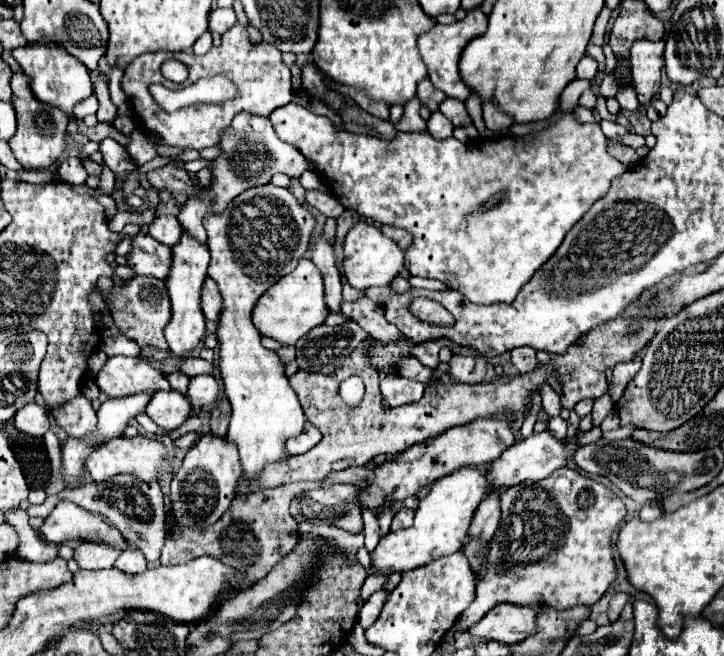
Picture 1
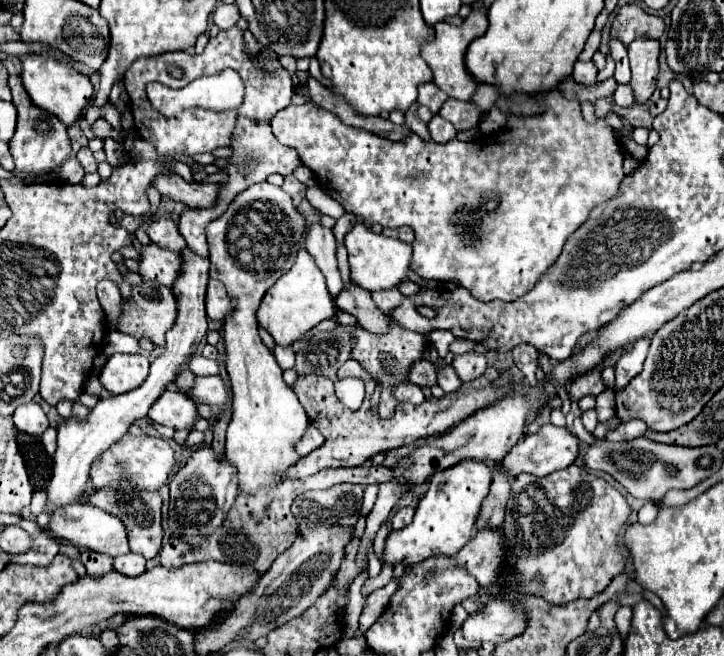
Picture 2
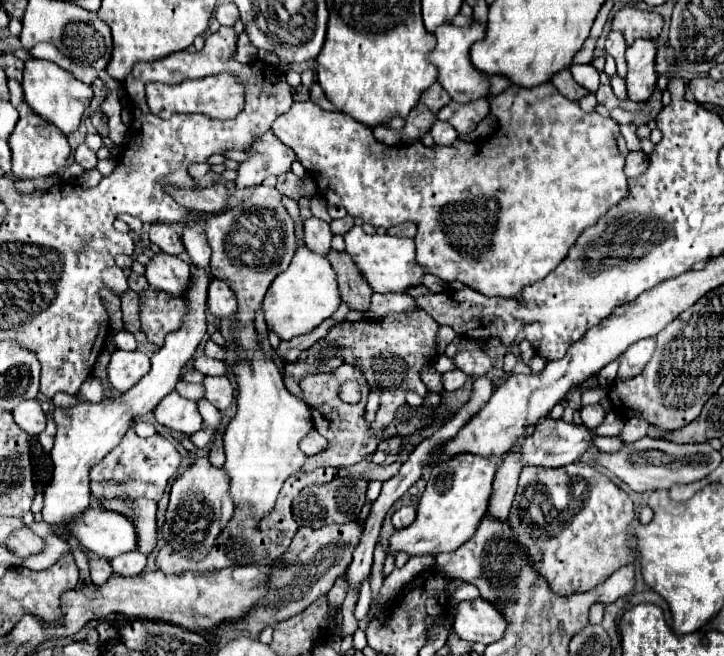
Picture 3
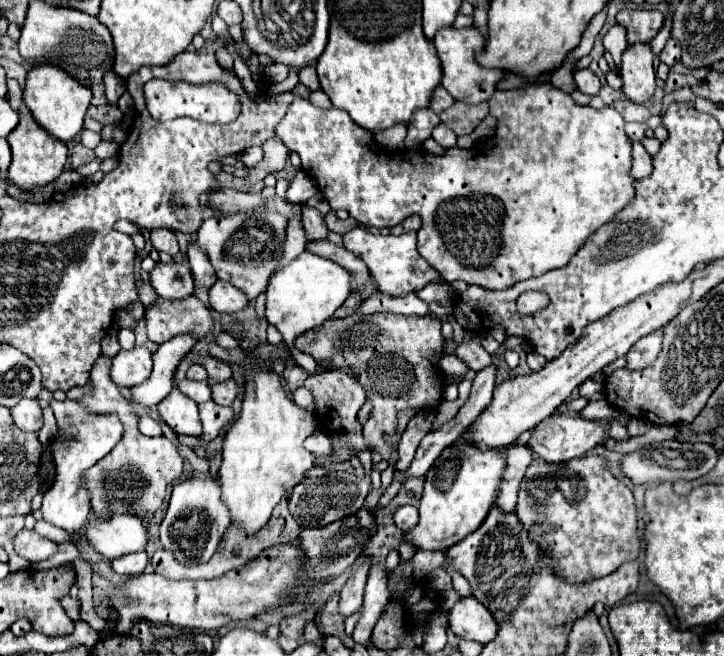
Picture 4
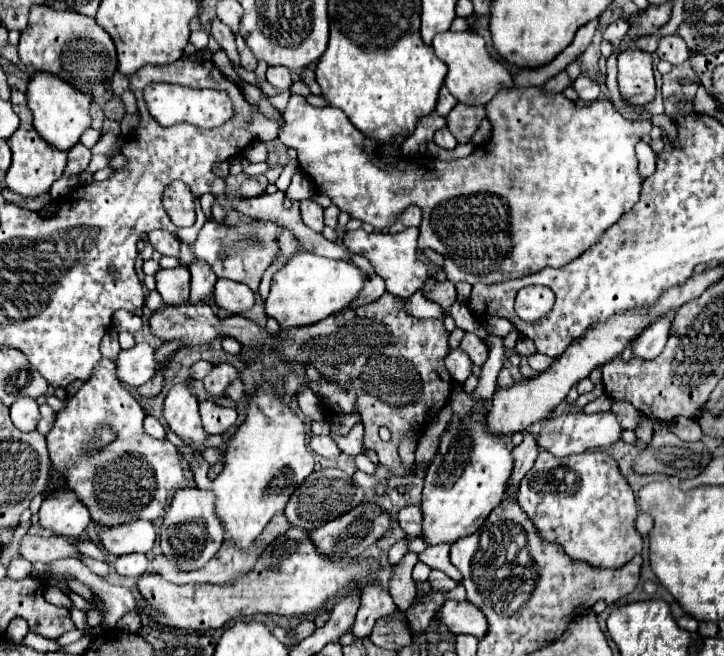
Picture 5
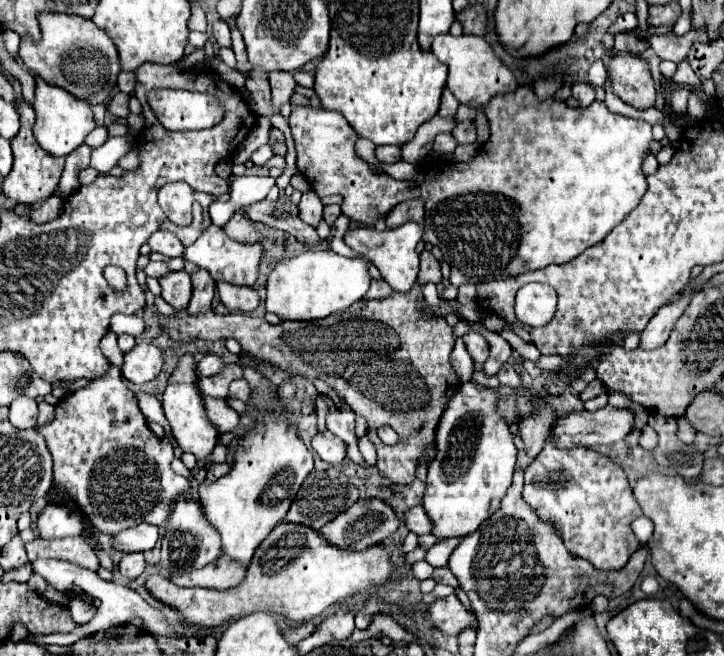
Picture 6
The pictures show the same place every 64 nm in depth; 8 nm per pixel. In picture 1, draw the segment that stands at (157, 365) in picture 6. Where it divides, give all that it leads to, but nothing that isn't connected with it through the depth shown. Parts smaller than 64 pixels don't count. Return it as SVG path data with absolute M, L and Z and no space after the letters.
M128 356L108 358L108 362L96 374L96 386L108 398L171 390L166 378L148 360Z

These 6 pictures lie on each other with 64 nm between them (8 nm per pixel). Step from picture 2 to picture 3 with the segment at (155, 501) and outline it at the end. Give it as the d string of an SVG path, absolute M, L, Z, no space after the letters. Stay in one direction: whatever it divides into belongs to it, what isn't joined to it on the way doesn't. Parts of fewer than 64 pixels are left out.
M100 500L104 510L118 512L128 516L132 524L136 524L136 550L150 554L158 542L158 526L156 526L156 510L158 502L154 500Z

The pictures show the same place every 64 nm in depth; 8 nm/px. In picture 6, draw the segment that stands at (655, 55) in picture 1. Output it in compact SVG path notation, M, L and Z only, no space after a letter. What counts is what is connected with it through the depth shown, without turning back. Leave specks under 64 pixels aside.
M622 52L614 58L604 56L604 64L610 66L614 94L640 110L654 106L656 86L650 74L650 66L640 56Z

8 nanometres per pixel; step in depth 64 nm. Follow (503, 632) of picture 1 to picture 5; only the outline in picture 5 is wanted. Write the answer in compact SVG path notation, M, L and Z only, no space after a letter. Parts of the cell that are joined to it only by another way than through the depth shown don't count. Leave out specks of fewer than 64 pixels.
M448 600L440 608L438 616L440 616L440 622L448 626L452 634L470 634L480 640L480 636L484 636L484 632L488 630L488 620L484 620L484 614L480 612L480 608L476 608L470 600L464 600L464 602Z

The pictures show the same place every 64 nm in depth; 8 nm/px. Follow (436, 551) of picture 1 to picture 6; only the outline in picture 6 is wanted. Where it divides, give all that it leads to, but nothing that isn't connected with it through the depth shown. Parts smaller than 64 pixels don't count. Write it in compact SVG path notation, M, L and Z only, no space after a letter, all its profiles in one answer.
M466 382L452 396L436 430L438 454L428 468L422 506L432 518L432 534L438 540L462 538L478 530L498 508L512 484L516 446L512 428L498 416L498 394L494 388Z

